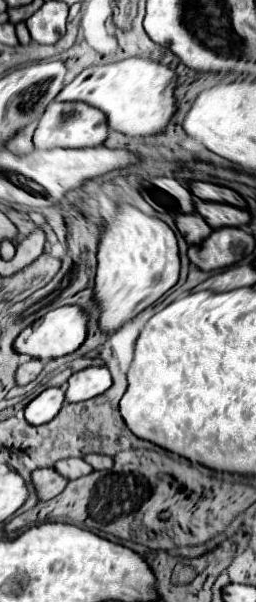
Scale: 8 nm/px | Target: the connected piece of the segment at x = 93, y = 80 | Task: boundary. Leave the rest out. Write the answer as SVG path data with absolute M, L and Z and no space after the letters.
M132 56L112 64L98 64L82 70L72 82L68 82L56 100L62 102L86 102L106 114L108 126L128 136L150 136L164 130L174 114L174 86L176 74L168 66L150 58Z

